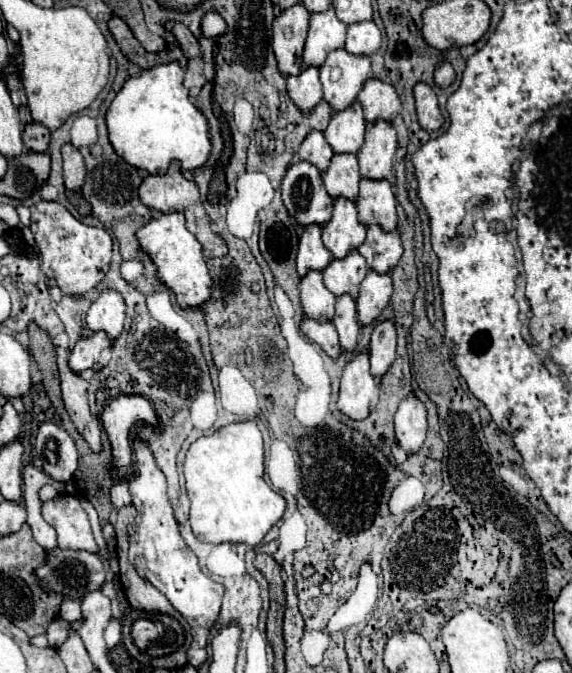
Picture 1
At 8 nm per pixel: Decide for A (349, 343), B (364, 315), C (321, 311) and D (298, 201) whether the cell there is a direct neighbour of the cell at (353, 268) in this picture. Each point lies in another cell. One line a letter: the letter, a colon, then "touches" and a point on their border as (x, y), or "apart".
A: touches (349, 295)
B: touches (360, 283)
C: touches (326, 286)
D: apart

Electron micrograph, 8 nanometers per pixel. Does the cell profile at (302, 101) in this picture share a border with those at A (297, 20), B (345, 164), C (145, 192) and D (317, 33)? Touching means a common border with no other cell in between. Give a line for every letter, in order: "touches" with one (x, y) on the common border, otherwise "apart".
A: touches (295, 74)
B: apart
C: apart
D: touches (310, 66)

